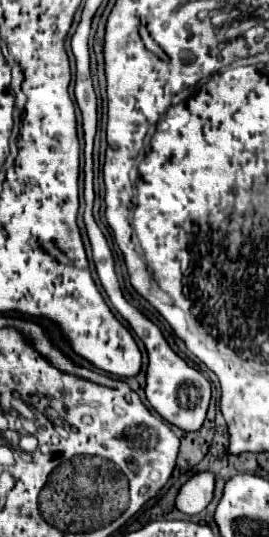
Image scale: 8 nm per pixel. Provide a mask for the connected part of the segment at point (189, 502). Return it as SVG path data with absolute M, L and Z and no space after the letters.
M195 472L181 488L175 498L175 508L187 516L195 516L207 508L213 498L213 472Z

